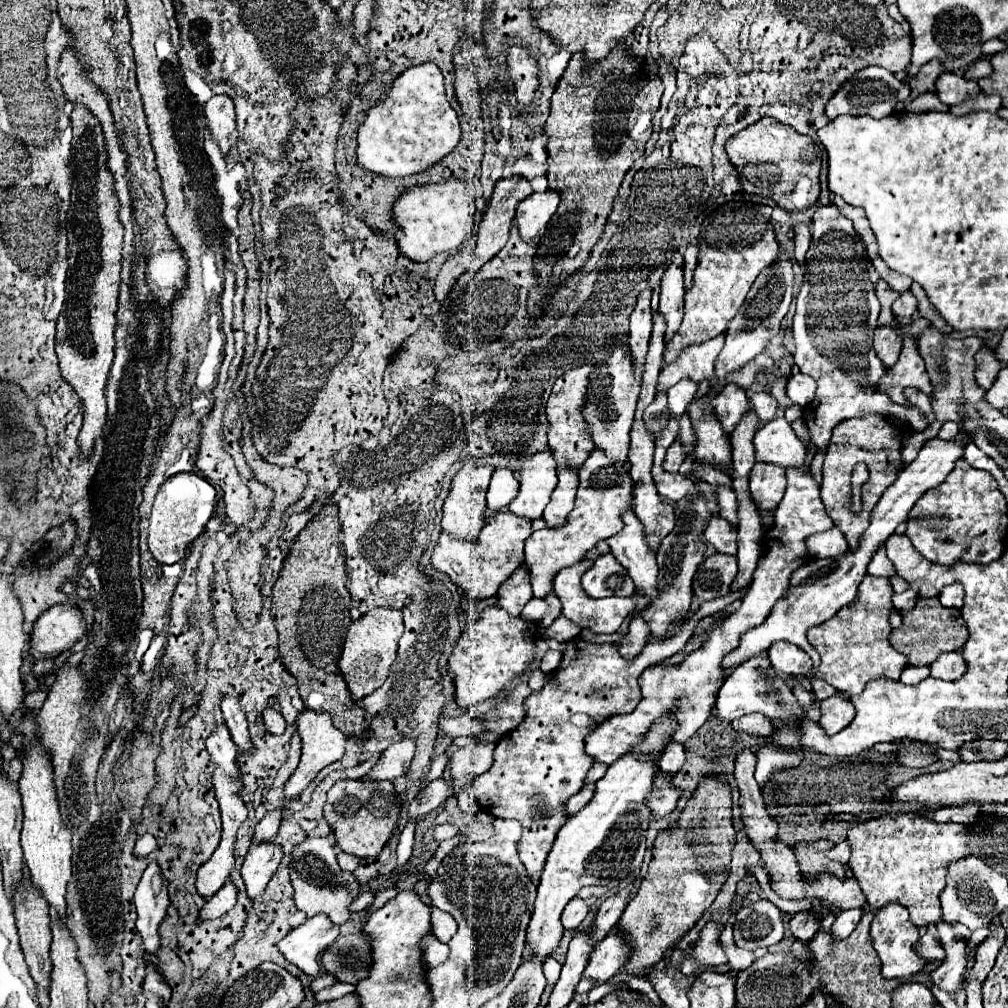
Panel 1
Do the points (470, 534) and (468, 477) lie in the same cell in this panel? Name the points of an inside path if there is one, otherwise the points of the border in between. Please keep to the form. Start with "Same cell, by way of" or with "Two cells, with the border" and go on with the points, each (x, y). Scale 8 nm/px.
Same cell, by way of (457, 507)

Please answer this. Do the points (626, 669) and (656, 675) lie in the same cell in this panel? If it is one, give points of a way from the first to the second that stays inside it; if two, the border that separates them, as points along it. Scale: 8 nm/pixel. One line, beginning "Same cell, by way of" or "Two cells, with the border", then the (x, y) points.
Two cells, with the border (607, 720), (619, 714), (628, 714), (635, 710), (641, 699), (639, 682), (641, 674), (647, 668), (663, 663)

